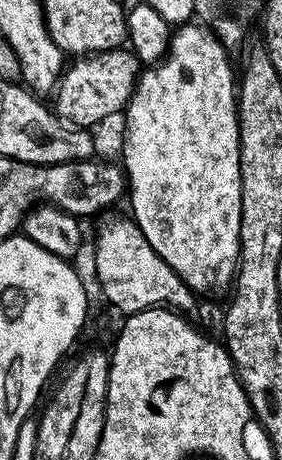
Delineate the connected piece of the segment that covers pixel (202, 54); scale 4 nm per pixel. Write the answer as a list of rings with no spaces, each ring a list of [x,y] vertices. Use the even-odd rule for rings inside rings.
[[[195,21],[182,24],[170,36],[166,58],[140,74],[125,108],[127,136],[123,139],[121,166],[127,177],[129,199],[131,195],[130,214],[161,261],[200,296],[230,292],[239,267],[241,165],[237,75],[231,72],[227,55],[228,48],[210,27]]]

